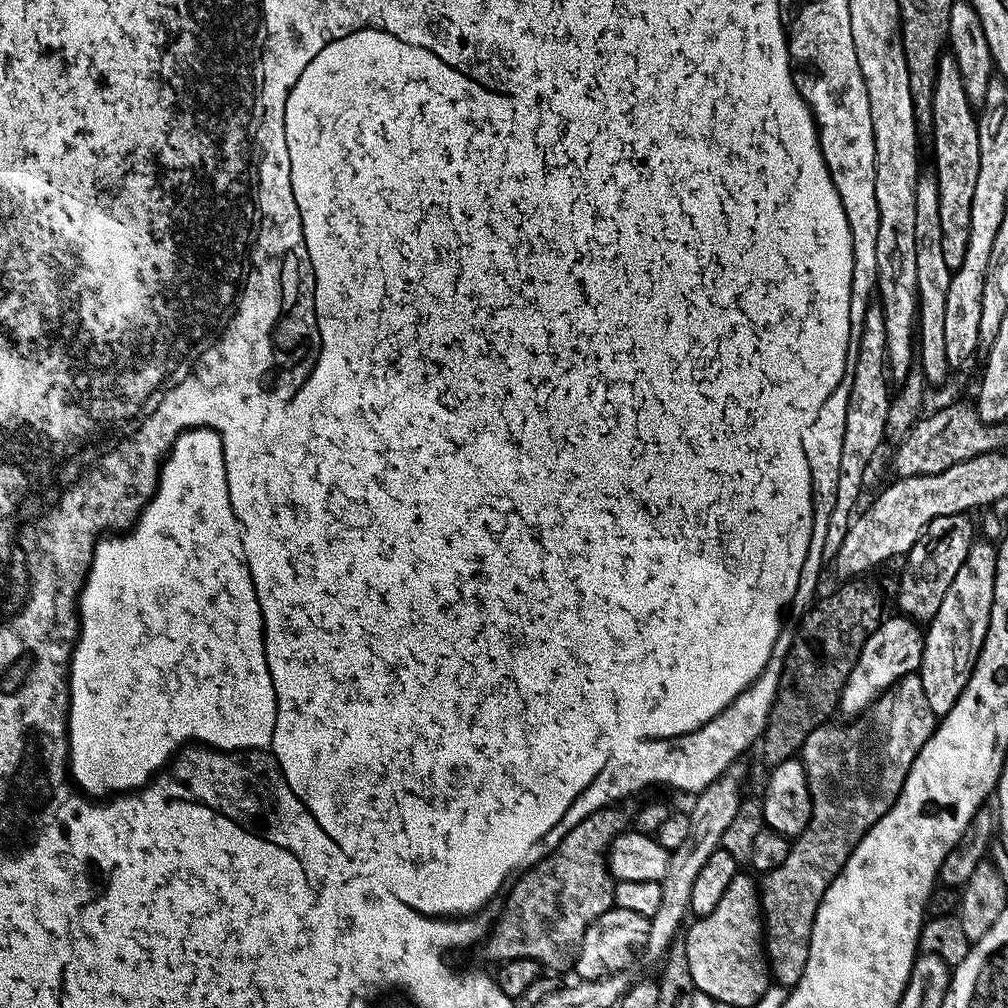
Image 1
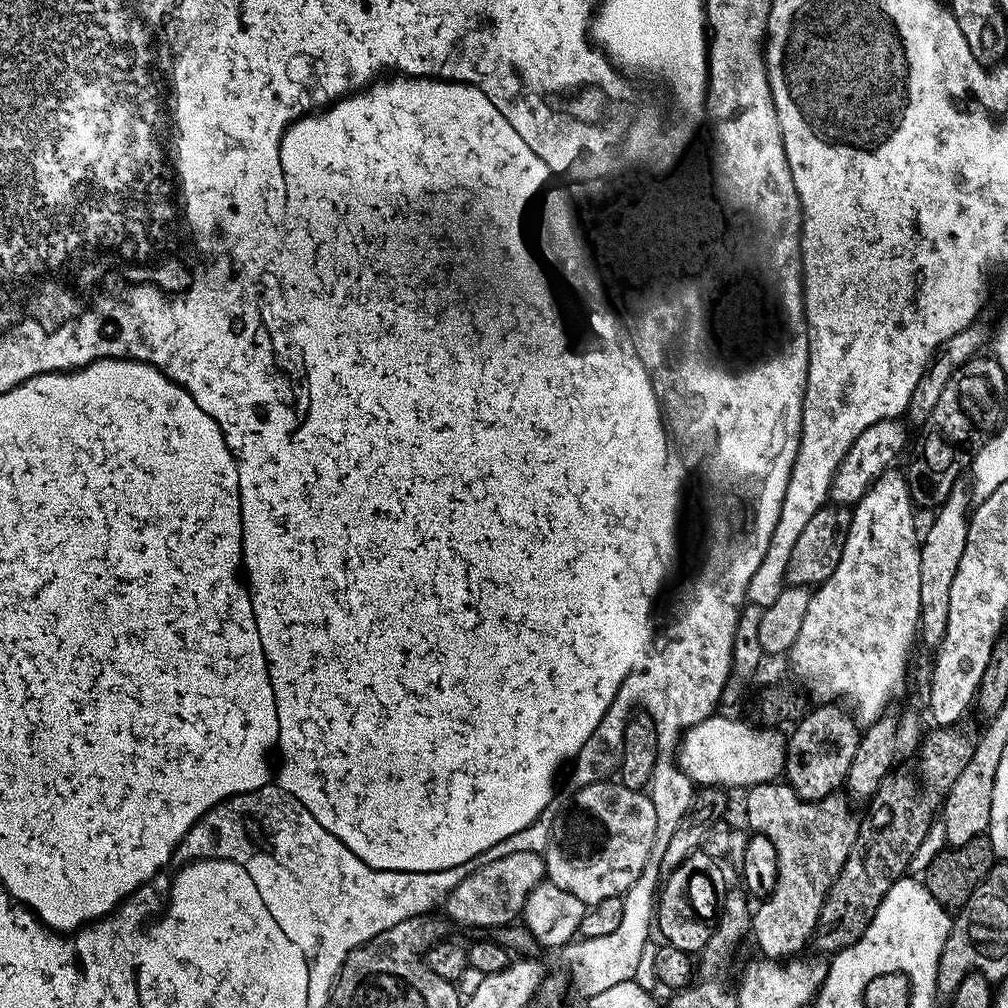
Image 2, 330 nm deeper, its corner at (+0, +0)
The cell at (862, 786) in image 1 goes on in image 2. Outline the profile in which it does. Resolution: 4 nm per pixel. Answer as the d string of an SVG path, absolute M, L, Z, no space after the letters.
M769 782L754 784L747 789L744 800L744 816L752 827L753 833L770 838L774 842L774 850L778 854L778 878L772 893L755 905L752 913L751 935L756 935L756 944L763 955L770 960L787 961L795 957L816 935L816 925L820 922L820 911L824 905L826 894L838 878L846 858L850 854L850 846L854 846L854 838L861 828L861 821L856 821L852 808L848 805L849 797L844 794L833 794L824 800L803 800L787 782Z

